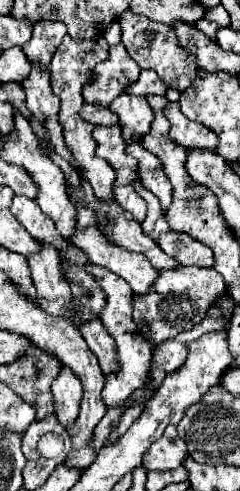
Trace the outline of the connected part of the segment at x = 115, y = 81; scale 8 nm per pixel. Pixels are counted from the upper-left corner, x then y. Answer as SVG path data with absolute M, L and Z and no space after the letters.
M121 43L111 47L107 61L95 67L95 81L83 89L83 101L99 105L103 109L109 107L111 101L127 89L127 85L137 81L139 71L139 65L135 65Z

